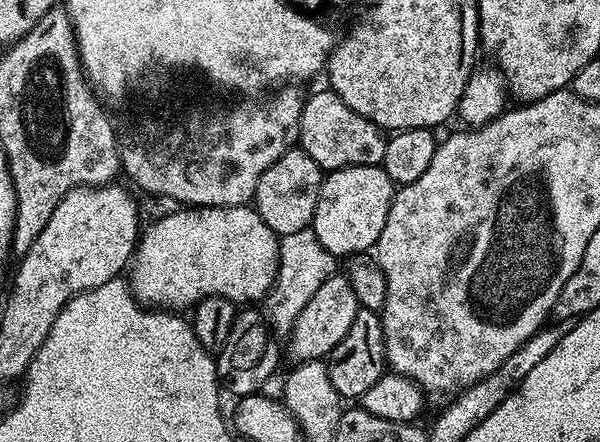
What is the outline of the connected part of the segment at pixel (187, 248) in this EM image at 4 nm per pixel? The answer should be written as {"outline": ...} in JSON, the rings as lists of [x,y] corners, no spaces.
{"outline":[[[185,206],[181,212],[169,212],[149,229],[140,233],[131,261],[131,291],[142,305],[157,310],[185,310],[205,296],[222,296],[234,302],[257,302],[270,291],[277,276],[279,237],[252,206],[239,208],[202,208]]]}

